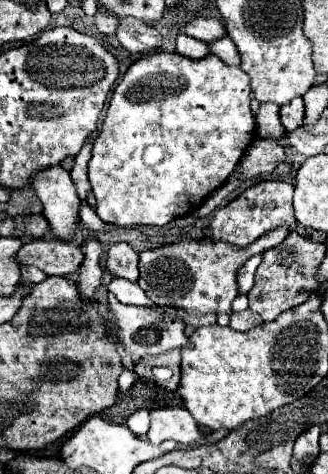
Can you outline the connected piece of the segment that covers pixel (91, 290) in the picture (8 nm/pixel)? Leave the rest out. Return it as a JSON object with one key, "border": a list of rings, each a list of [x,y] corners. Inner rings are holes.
{"border":[[[87,237],[81,245],[83,251],[83,263],[79,267],[79,281],[77,281],[77,289],[81,299],[95,299],[95,291],[101,285],[101,275],[103,275],[103,267],[101,267],[101,243],[97,241],[97,237]]]}

